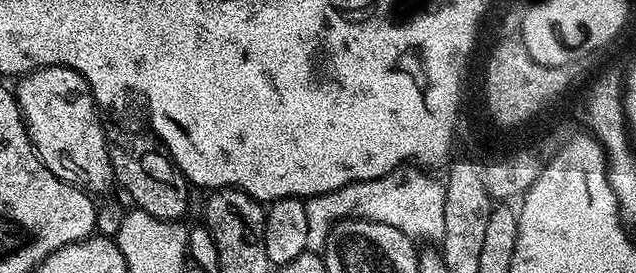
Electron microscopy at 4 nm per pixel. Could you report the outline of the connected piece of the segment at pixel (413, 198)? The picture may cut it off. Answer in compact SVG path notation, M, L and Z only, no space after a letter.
M404 165L396 171L385 173L369 181L357 181L337 189L333 193L314 195L306 200L305 222L309 225L310 250L322 252L327 243L327 235L335 223L342 219L364 219L381 225L393 225L401 229L413 241L427 239L428 244L442 244L445 237L445 193L446 186L430 179L426 170L415 165Z

